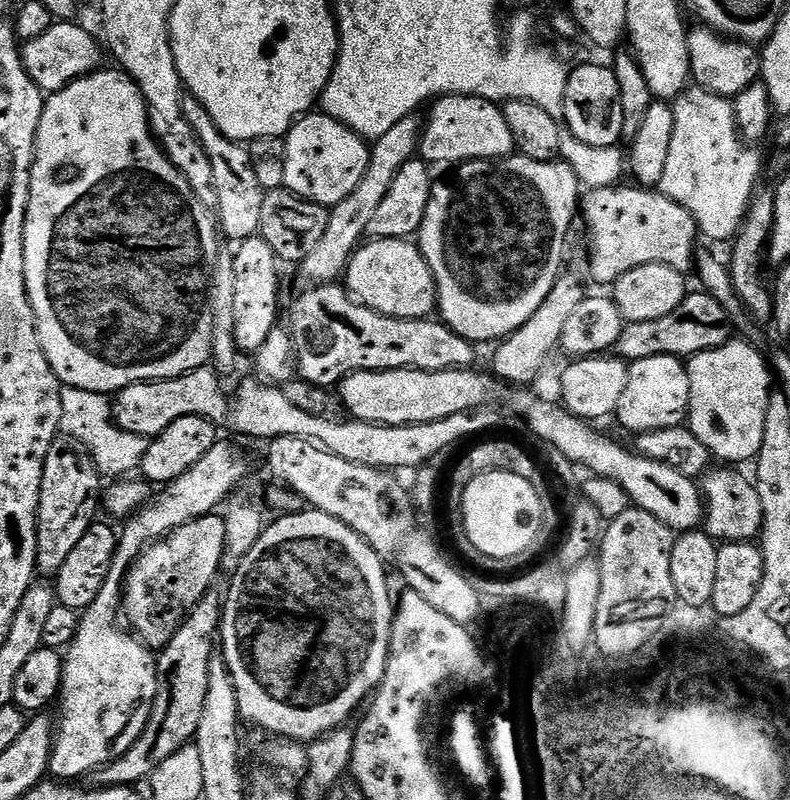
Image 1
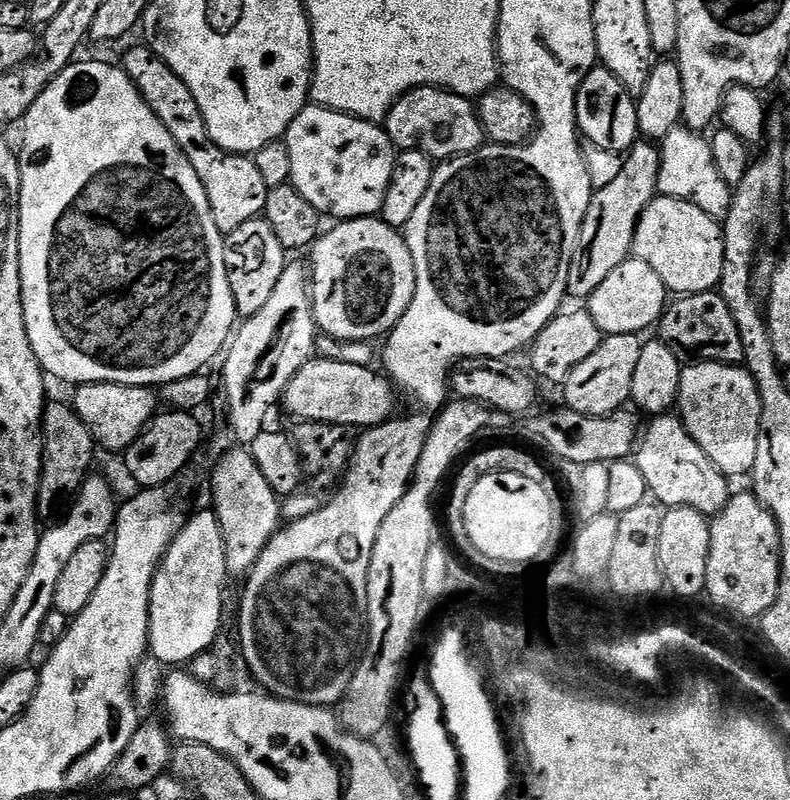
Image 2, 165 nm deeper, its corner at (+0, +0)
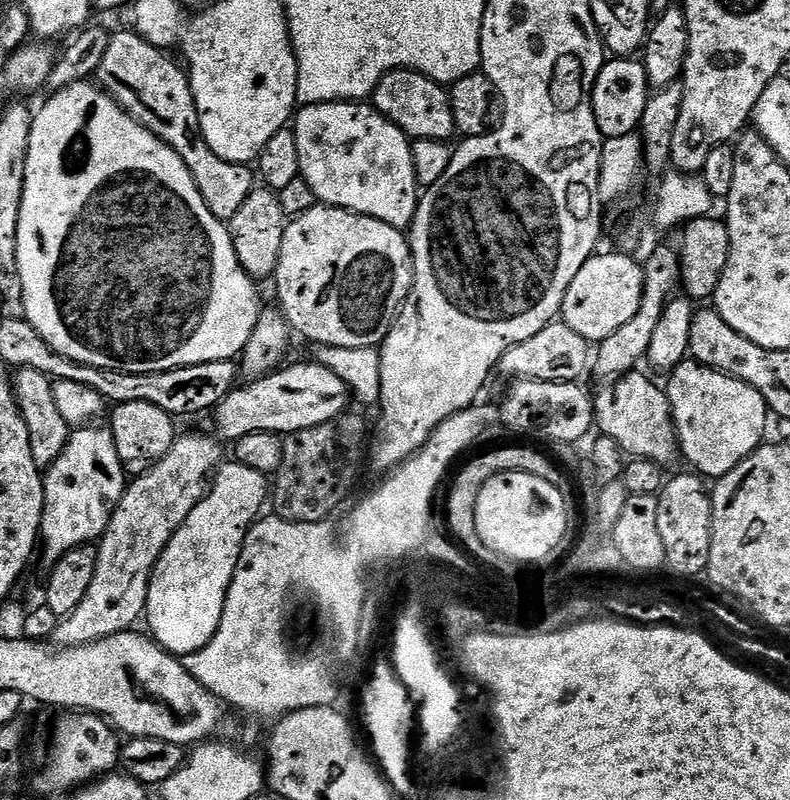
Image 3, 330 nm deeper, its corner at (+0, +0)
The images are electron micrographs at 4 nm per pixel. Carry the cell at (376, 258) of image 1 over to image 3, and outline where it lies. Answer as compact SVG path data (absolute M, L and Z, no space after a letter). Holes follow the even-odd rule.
M317 206L306 210L306 214L289 219L284 226L282 234L282 254L278 254L278 266L274 277L276 284L276 296L280 299L278 303L279 311L285 320L288 321L293 333L301 332L306 339L310 340L313 345L325 344L328 347L344 348L375 348L379 349L388 336L388 331L401 308L404 307L405 300L412 290L412 249L410 240L401 229L390 226L381 220L375 220L369 216L359 216L356 212L348 212L344 208L329 208L327 206Z

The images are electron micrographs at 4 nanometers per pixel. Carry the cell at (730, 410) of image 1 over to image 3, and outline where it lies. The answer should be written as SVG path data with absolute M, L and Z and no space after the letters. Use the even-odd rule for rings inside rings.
M695 362L679 364L667 380L679 451L701 477L726 475L765 443L764 431L770 421L768 404L749 384Z

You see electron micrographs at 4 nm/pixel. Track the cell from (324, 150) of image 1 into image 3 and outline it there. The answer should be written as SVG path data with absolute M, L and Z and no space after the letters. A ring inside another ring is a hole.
M368 102L310 104L295 113L294 131L298 138L300 175L310 190L314 190L321 205L344 208L348 212L381 220L401 230L411 229L422 189L414 174L412 140L401 128L394 126L394 122L381 116Z

